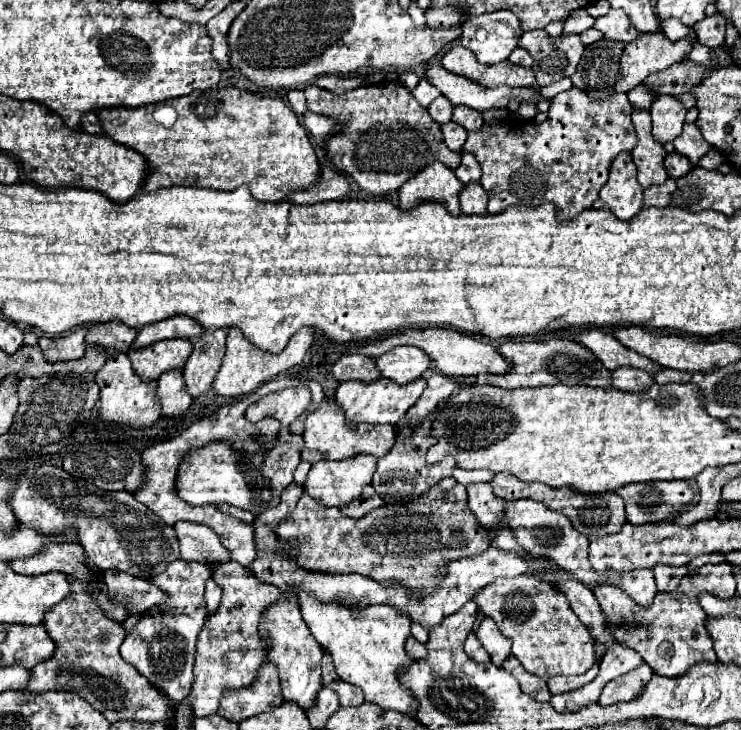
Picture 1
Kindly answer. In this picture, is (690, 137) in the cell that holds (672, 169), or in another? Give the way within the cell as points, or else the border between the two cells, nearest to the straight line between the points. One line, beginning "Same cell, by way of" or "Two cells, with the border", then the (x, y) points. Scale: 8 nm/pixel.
Two cells, with the border (676, 150), (678, 153), (680, 153), (680, 155), (687, 157), (688, 161), (690, 161), (693, 167)

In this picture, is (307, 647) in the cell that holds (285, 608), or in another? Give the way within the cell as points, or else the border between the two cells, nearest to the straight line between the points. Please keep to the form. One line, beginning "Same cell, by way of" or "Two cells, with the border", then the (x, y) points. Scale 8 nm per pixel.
Same cell, by way of (281, 623)

